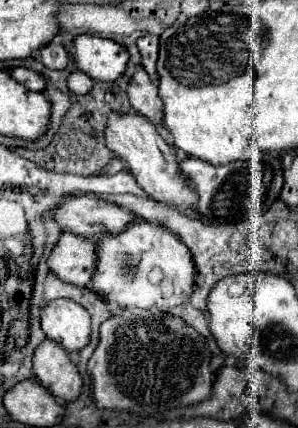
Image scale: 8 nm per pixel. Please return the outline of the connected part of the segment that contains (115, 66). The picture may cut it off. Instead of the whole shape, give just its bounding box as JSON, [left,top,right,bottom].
[75,36,129,82]

